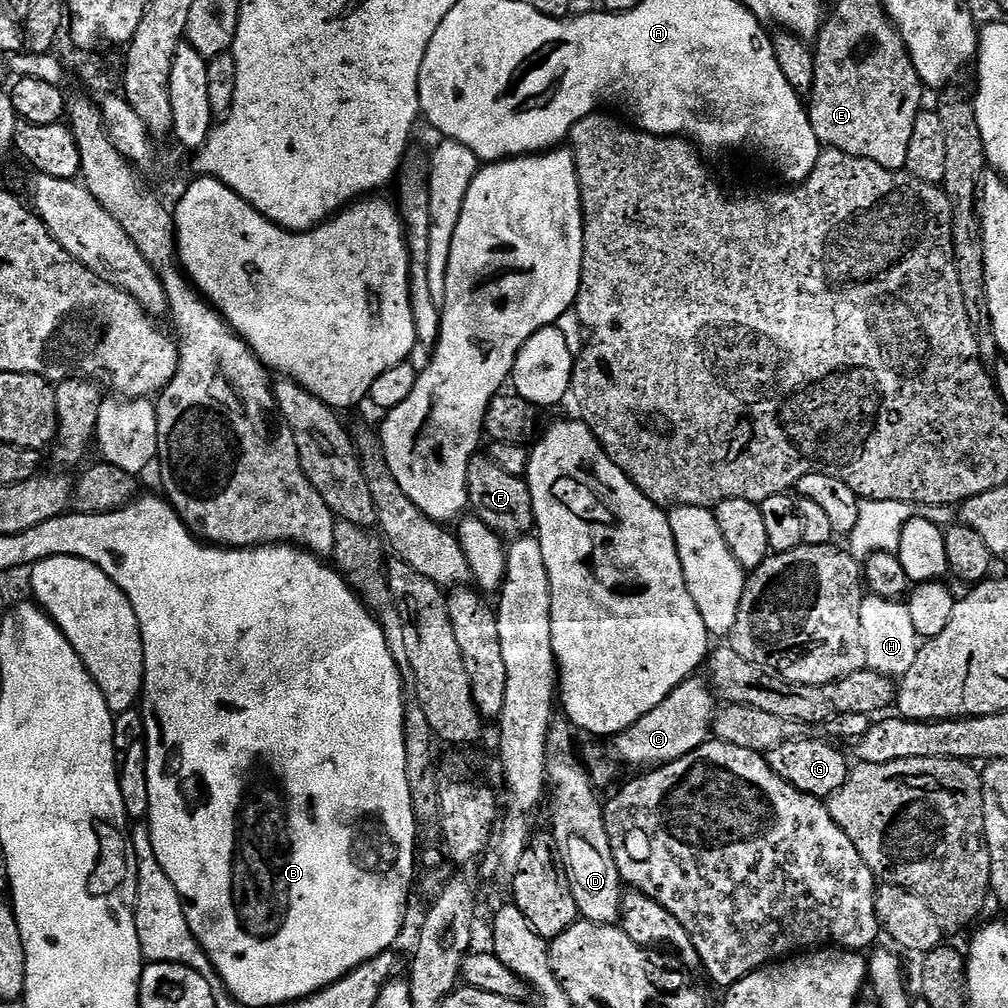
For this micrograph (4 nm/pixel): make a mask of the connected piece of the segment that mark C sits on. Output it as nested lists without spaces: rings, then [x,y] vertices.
[[[689,678],[681,682],[657,708],[650,710],[634,726],[615,737],[615,759],[621,765],[633,764],[636,770],[648,770],[653,766],[669,764],[708,743],[718,711],[718,700],[711,687],[703,679]]]

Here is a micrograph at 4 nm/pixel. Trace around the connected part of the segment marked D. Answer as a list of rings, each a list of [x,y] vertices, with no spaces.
[[[553,719],[550,730],[548,731],[548,741],[546,742],[546,770],[544,771],[544,775],[546,777],[546,788],[550,793],[550,800],[552,796],[552,825],[550,825],[550,831],[552,833],[552,837],[556,839],[556,850],[560,857],[564,879],[567,880],[568,885],[570,886],[570,894],[574,894],[577,913],[579,913],[583,919],[589,920],[592,924],[615,925],[620,918],[620,902],[622,899],[622,881],[620,879],[620,871],[614,862],[614,854],[612,853],[612,847],[610,846],[610,838],[604,829],[604,804],[602,803],[602,800],[599,800],[599,798],[596,797],[596,791],[598,791],[598,788],[590,775],[589,769],[585,767],[582,760],[579,760],[579,758],[576,757],[576,740],[572,735],[574,735],[574,729],[572,725],[568,723],[567,719]]]

